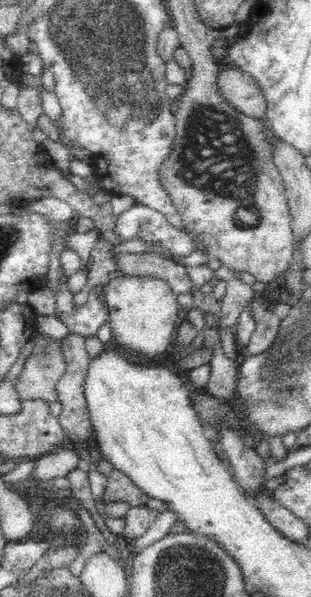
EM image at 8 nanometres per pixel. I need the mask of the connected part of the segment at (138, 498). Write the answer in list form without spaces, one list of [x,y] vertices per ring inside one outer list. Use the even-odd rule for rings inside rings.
[[[113,468],[112,472],[108,474],[108,486],[106,492],[102,495],[102,502],[106,504],[107,501],[121,500],[133,507],[144,506],[149,498],[144,494],[139,486],[136,486],[132,479],[121,470]]]

